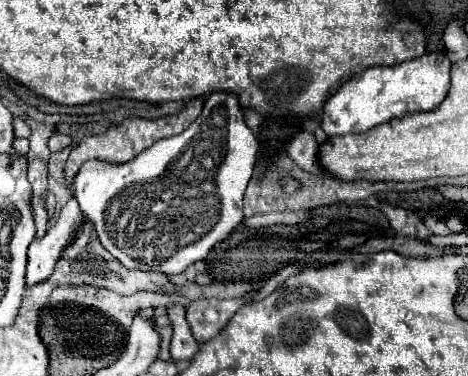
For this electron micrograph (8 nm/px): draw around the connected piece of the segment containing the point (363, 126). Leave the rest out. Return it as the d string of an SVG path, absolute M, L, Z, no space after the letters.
M426 52L416 60L400 62L394 66L372 66L354 74L344 82L322 108L322 128L326 134L366 132L392 118L408 112L424 112L436 108L450 86L450 60L442 52Z

